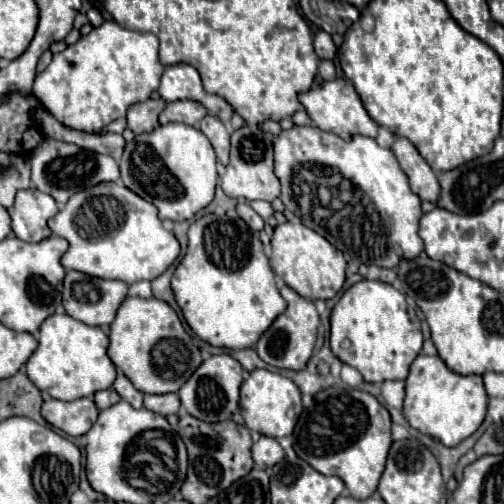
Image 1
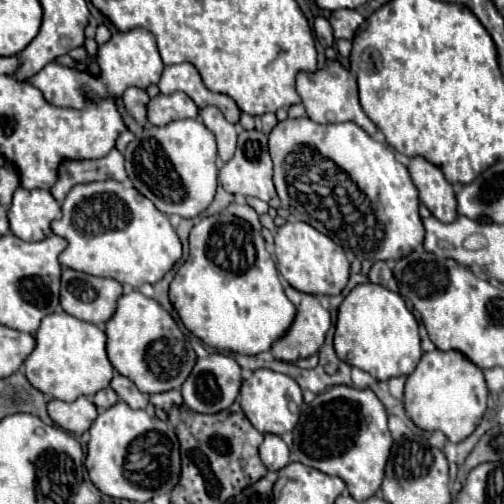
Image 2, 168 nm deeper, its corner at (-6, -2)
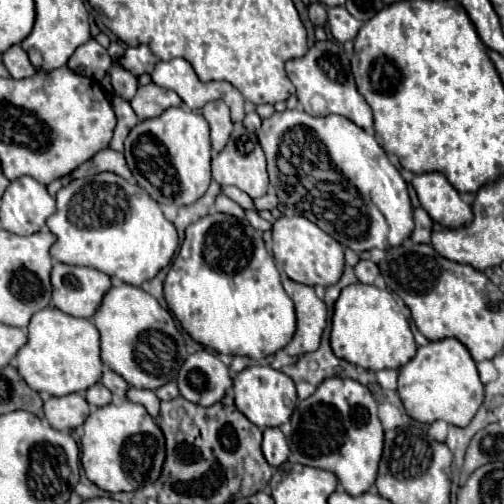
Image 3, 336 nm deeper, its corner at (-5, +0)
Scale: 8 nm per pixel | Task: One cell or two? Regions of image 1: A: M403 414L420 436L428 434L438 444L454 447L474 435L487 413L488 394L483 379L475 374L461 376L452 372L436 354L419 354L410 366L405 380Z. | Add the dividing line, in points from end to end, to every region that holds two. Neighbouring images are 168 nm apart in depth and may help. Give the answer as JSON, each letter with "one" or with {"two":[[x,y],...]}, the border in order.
{"A":"one"}

